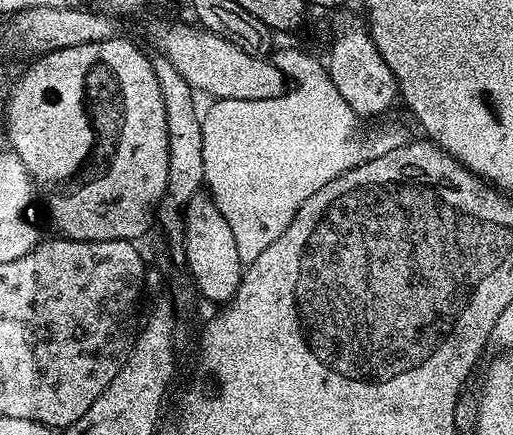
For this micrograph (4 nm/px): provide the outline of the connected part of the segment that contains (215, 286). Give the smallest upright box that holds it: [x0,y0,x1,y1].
[183,192,245,304]

